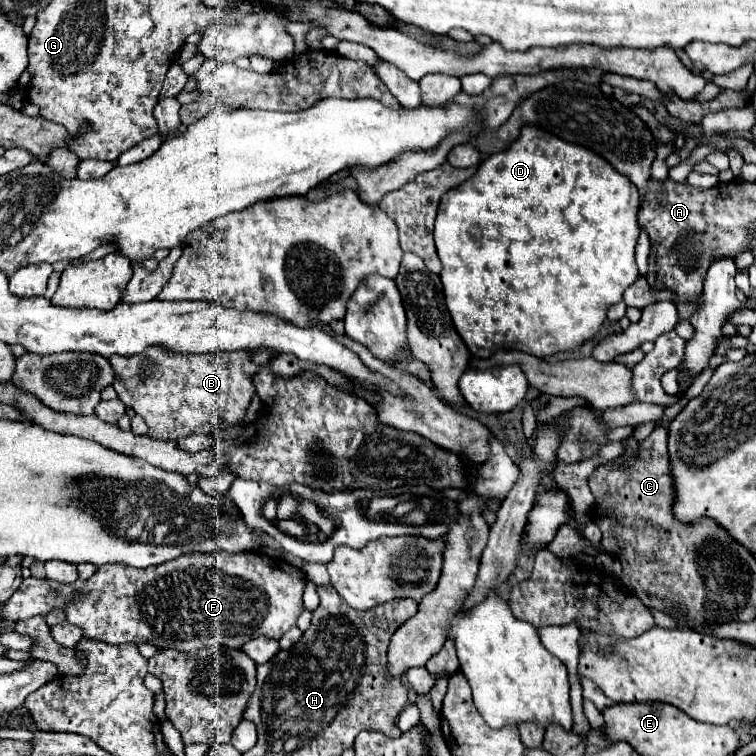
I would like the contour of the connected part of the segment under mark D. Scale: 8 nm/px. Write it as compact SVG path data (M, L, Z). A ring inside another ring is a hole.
M535 125L521 127L519 137L505 151L489 155L479 165L477 173L471 179L447 191L439 203L433 237L439 259L443 263L441 283L445 291L445 303L471 355L483 359L483 357L491 357L497 349L517 349L535 357L549 357L561 351L573 351L585 341L593 339L599 333L603 321L607 319L607 309L619 303L623 299L625 289L633 285L639 277L637 263L635 263L635 245L639 239L637 211L639 211L639 191L629 181L629 177L615 171L615 167L607 159L603 159L601 155L595 155L591 149L579 147L575 143L567 143L565 139L559 139L557 135L551 135Z

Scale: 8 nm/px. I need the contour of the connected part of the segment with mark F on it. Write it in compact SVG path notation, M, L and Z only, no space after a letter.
M259 551L247 553L195 553L181 555L179 559L167 561L159 567L135 569L127 565L103 565L97 573L87 581L75 581L69 585L49 581L49 579L23 579L21 587L13 593L13 597L3 605L1 613L7 621L19 621L33 615L47 615L53 609L61 609L67 615L67 621L79 625L85 637L95 641L105 641L111 645L121 643L151 643L159 645L159 649L177 649L183 653L197 651L203 647L225 645L231 649L243 647L253 637L265 635L271 639L281 639L295 623L303 611L303 589L307 585L307 577L301 569L291 563L281 563L285 559L271 557Z

